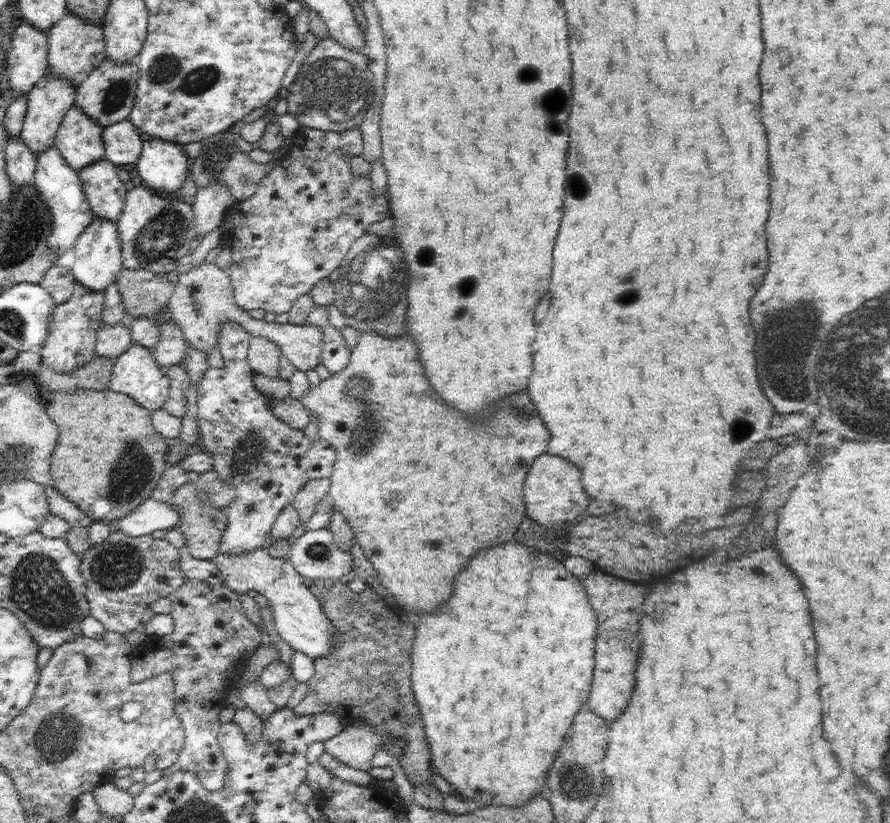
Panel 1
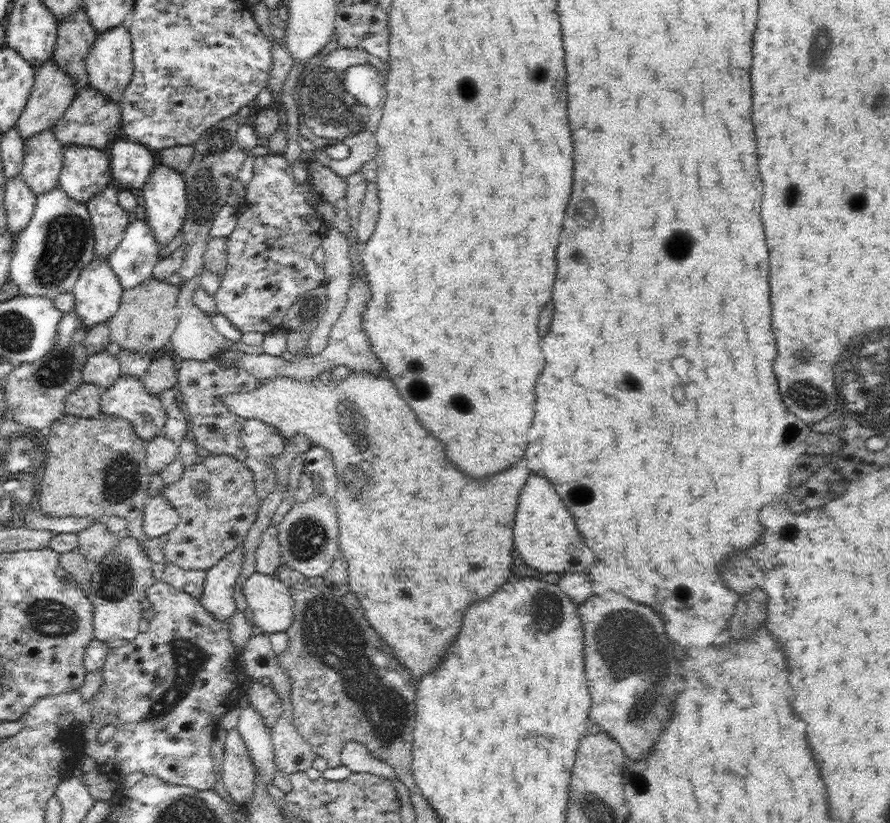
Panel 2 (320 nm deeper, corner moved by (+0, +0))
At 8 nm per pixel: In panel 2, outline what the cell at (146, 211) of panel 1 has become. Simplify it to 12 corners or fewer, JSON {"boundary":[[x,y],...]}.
{"boundary":[[133,216],[106,259],[122,288],[151,277],[166,244]]}

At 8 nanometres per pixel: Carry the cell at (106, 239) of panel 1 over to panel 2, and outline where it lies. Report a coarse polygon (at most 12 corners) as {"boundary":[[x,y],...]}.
{"boundary":[[107,259],[82,269],[72,293],[91,329],[117,313],[123,288]]}

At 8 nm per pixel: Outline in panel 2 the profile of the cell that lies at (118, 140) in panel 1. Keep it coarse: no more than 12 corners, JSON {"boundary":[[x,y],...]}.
{"boundary":[[120,137],[109,151],[113,183],[143,188],[150,149]]}

